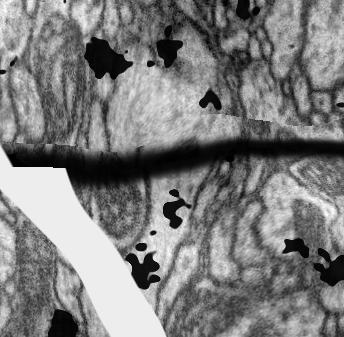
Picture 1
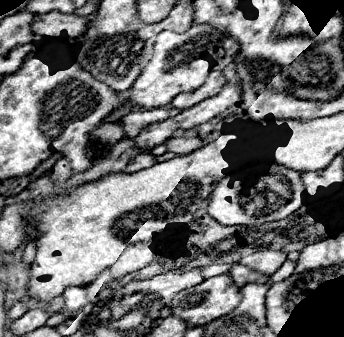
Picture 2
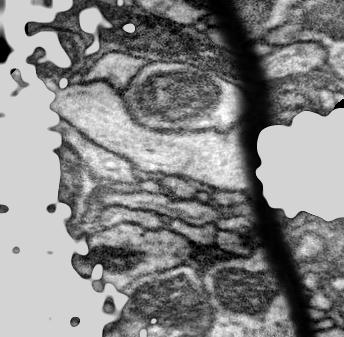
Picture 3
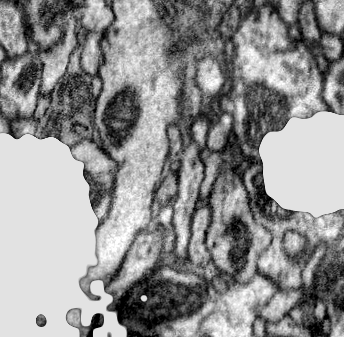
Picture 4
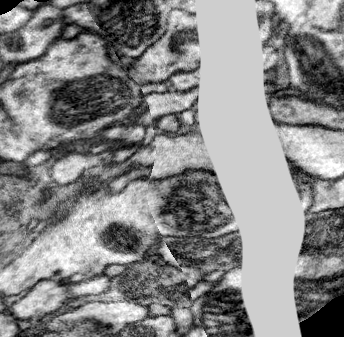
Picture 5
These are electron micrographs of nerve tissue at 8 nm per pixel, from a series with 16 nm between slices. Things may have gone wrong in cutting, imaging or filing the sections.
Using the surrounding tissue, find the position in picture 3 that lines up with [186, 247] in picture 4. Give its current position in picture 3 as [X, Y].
[118, 203]

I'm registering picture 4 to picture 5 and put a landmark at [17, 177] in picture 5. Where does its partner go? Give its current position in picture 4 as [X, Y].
[220, 19]

